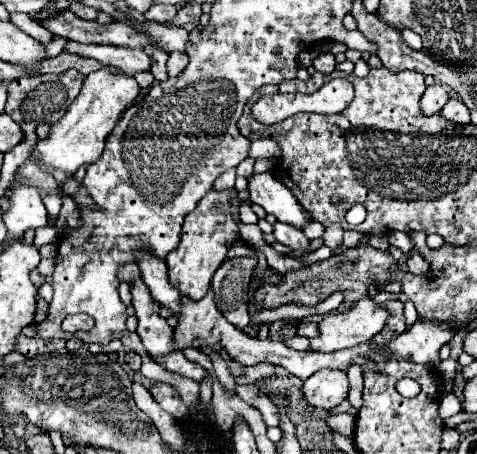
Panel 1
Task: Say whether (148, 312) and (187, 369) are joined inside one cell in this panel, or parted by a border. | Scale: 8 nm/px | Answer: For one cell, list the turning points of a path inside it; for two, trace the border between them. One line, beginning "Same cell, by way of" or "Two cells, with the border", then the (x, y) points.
Two cells, with the border (149, 356), (155, 358), (164, 357), (164, 355), (172, 354), (174, 351), (177, 350)

